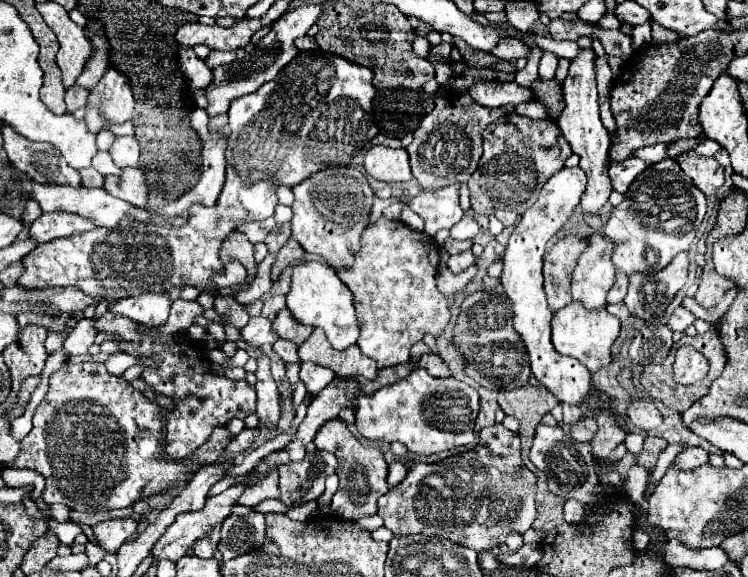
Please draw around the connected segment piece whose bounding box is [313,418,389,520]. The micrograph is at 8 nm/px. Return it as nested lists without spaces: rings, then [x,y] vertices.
[[[333,418],[331,422],[325,422],[319,428],[319,434],[315,436],[313,442],[317,444],[319,450],[327,450],[327,452],[335,454],[335,458],[339,460],[339,468],[337,468],[339,490],[335,492],[335,496],[331,500],[333,516],[339,516],[343,520],[353,520],[353,518],[361,518],[361,516],[373,516],[377,512],[377,498],[383,496],[389,490],[387,488],[389,466],[387,466],[387,462],[383,458],[383,452],[379,448],[361,444],[351,434],[347,424],[341,422],[339,418]]]

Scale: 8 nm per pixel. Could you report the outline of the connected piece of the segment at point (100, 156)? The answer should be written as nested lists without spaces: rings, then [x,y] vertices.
[[[97,152],[93,158],[93,168],[103,176],[119,176],[121,168],[117,168],[109,156],[109,152]]]

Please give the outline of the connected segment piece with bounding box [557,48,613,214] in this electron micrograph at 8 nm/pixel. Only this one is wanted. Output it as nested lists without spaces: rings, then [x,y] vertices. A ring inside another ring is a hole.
[[[591,48],[579,50],[579,54],[571,60],[569,74],[563,82],[563,96],[565,108],[557,118],[557,126],[563,132],[565,140],[569,142],[571,150],[581,158],[579,168],[587,174],[587,188],[581,196],[581,208],[585,212],[599,214],[603,204],[609,200],[611,194],[611,180],[607,176],[607,148],[609,148],[609,134],[599,116],[599,96],[595,86],[595,52]]]

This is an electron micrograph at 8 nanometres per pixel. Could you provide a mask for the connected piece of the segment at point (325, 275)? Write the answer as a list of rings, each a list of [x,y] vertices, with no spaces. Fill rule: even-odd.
[[[305,260],[305,262],[295,264],[293,274],[291,274],[291,290],[285,296],[285,302],[287,302],[291,316],[297,322],[301,322],[305,326],[313,326],[313,328],[323,328],[327,334],[327,340],[331,342],[331,346],[335,350],[343,350],[357,342],[359,324],[355,318],[353,294],[347,288],[347,284],[343,284],[339,280],[335,270],[331,266],[327,266],[325,262]]]

